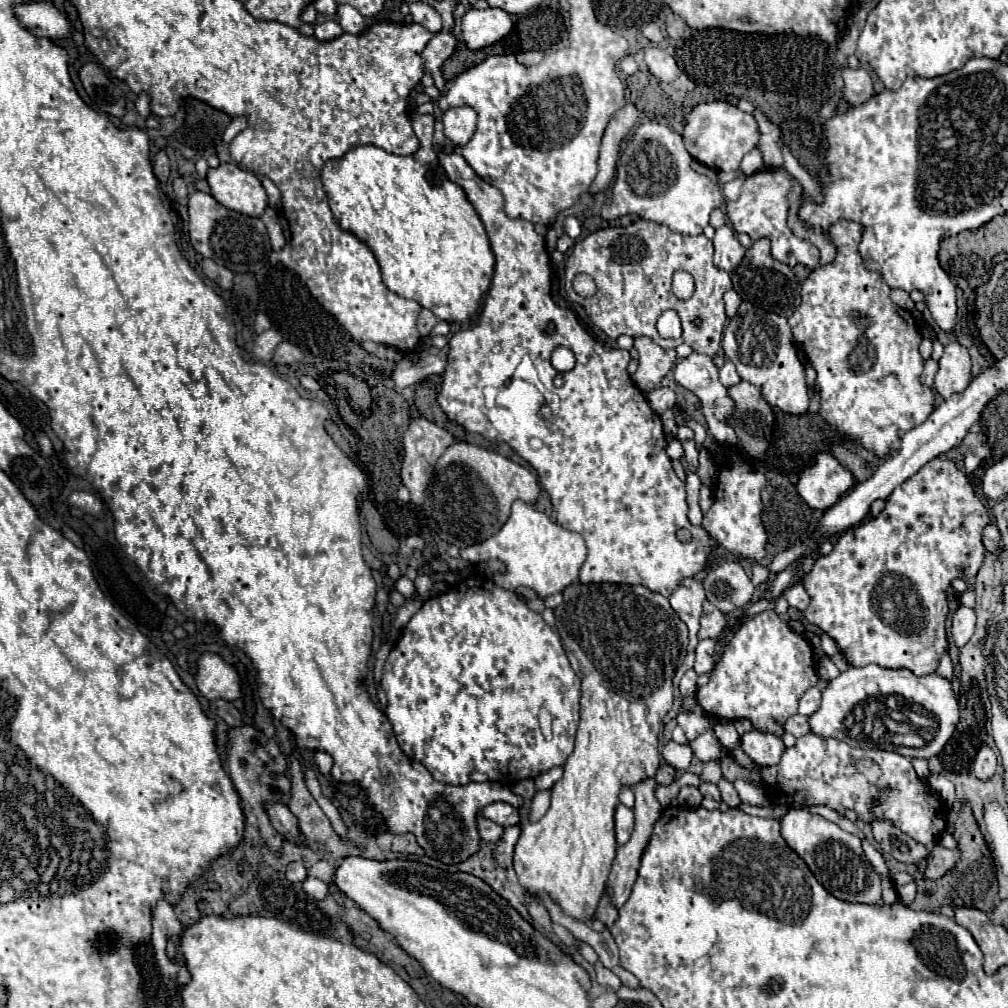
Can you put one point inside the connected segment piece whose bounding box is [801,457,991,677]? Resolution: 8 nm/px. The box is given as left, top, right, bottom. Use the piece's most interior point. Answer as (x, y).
(898, 566)

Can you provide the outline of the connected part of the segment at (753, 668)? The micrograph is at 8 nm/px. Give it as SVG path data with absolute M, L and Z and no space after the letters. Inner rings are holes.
M763 611L739 627L707 685L697 689L697 703L715 719L749 719L755 729L783 735L783 723L797 713L801 695L817 683L813 651L775 611Z

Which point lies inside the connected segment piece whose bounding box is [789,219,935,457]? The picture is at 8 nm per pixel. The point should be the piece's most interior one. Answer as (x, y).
(864, 348)

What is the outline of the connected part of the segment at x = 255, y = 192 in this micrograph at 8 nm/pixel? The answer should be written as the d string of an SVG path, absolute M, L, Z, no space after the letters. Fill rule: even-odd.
M221 163L209 169L207 183L211 195L227 209L259 217L267 207L267 193L261 181L251 171L243 171L237 163Z

